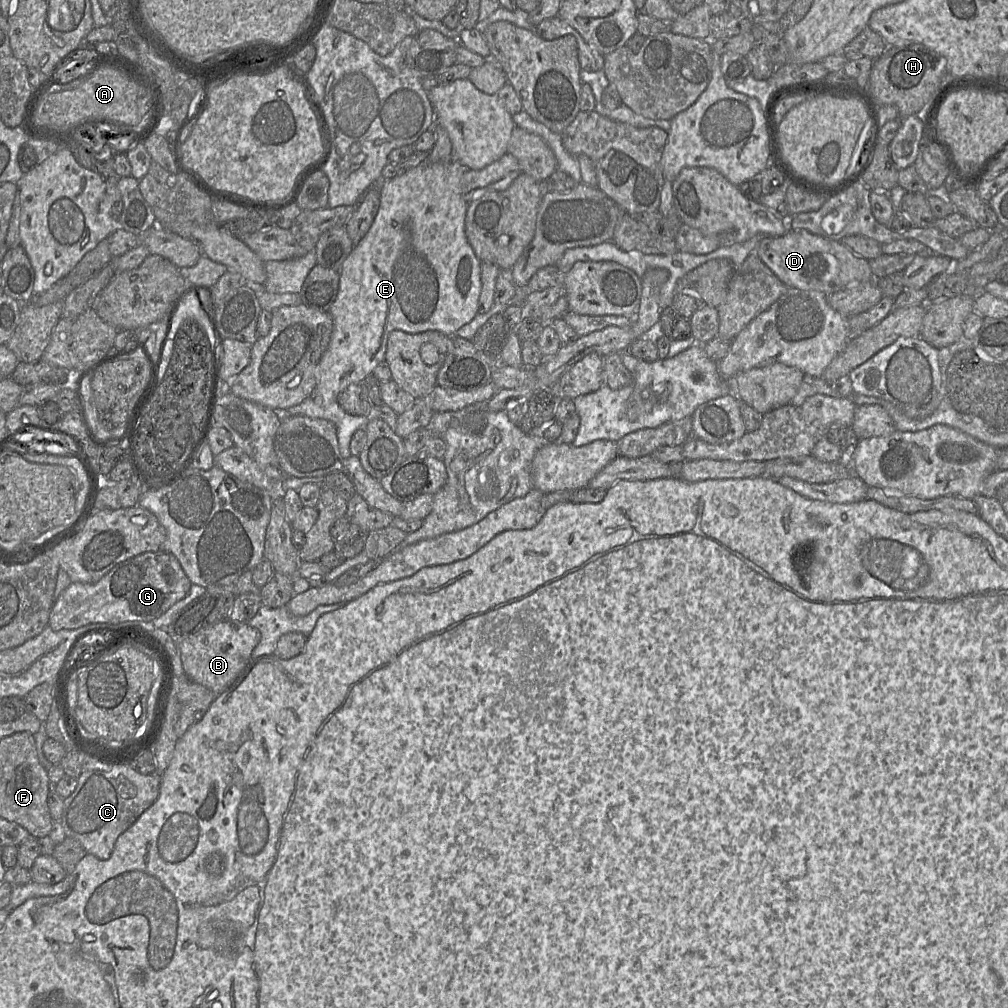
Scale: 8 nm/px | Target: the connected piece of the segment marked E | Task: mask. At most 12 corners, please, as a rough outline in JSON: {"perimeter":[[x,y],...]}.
{"perimeter":[[459,162],[380,179],[312,394],[478,314]]}

